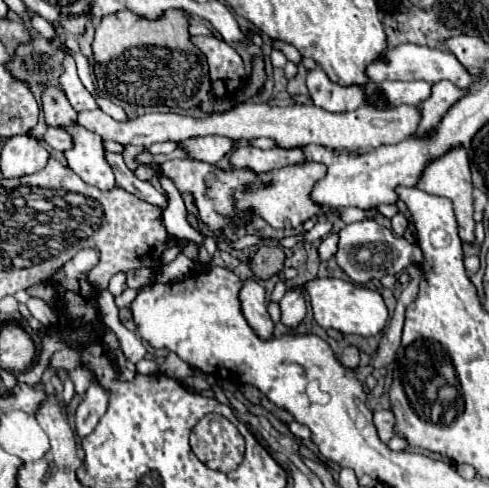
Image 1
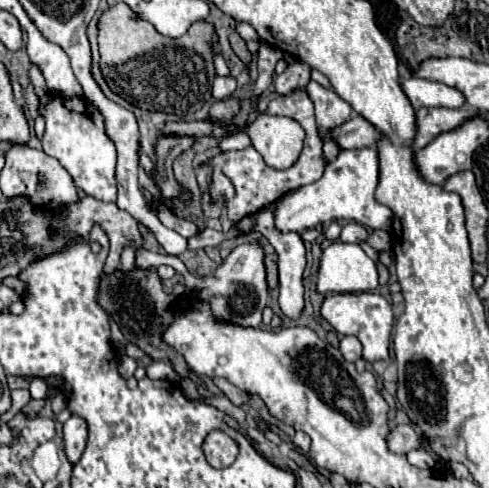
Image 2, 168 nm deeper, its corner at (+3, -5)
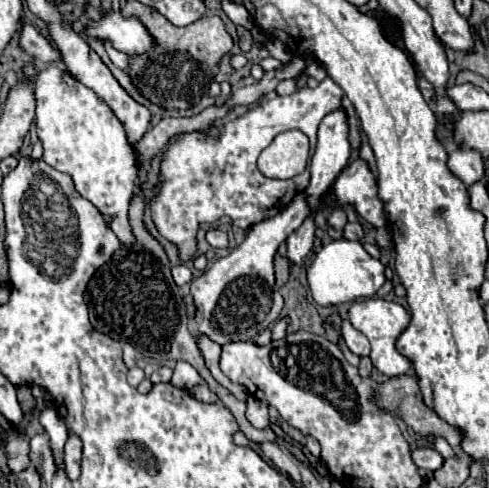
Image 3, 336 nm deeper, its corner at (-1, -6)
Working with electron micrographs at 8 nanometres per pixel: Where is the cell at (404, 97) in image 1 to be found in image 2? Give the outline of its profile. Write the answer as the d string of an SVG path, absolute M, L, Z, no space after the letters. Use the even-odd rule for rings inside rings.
M407 78L407 80L401 80L401 88L415 110L423 106L461 108L465 104L465 98L459 90L449 88L441 82L431 82L423 78Z

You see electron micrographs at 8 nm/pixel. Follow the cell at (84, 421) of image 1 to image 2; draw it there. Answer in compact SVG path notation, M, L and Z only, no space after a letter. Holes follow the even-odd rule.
M71 416L63 424L63 438L65 438L65 454L75 464L87 444L87 422L81 416Z

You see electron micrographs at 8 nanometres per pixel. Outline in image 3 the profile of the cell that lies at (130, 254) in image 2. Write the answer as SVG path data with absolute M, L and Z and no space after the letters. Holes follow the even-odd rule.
M47 67L45 71L41 71L35 79L35 97L37 97L35 121L37 121L37 135L43 145L43 161L53 169L71 175L77 193L83 199L91 201L101 215L111 217L113 233L119 237L121 243L129 243L129 239L133 239L133 233L127 221L127 209L139 181L139 165L135 147L127 141L121 121L93 89L79 83L65 67Z

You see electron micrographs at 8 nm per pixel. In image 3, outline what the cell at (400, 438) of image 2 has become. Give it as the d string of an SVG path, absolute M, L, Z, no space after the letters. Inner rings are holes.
M421 447L421 449L415 449L413 451L413 461L417 467L421 469L427 469L427 471L437 471L443 467L443 457L431 449L431 447Z

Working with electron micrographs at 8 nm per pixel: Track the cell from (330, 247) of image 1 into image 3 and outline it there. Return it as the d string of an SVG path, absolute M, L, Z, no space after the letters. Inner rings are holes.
M333 207L333 209L331 209L331 215L329 215L327 221L329 221L331 227L335 227L335 229L343 229L345 223L347 223L347 215L345 215L345 211L343 211L341 207Z

